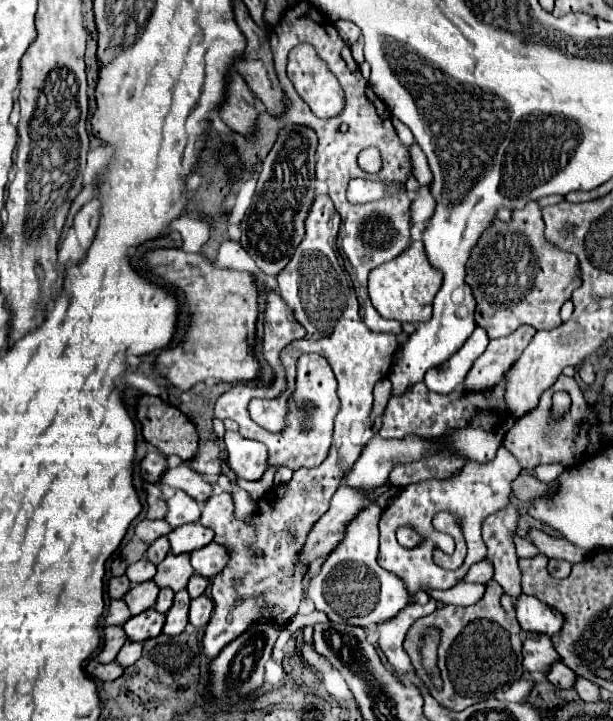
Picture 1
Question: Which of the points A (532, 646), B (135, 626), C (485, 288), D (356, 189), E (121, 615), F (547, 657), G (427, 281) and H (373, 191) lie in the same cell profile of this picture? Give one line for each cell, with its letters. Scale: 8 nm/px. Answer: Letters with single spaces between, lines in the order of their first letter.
A F
B
C
D H
E
G

